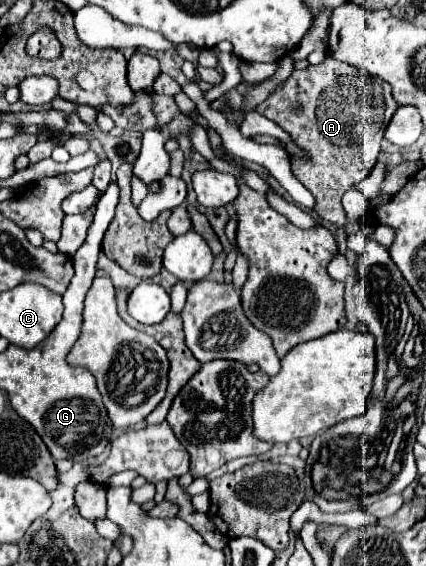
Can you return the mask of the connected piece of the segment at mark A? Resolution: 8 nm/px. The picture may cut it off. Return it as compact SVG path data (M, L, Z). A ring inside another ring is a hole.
M330 56L318 66L294 70L276 94L256 108L256 112L286 130L294 144L306 152L306 158L292 160L292 174L312 192L316 200L312 210L336 226L346 224L346 212L340 202L344 192L374 168L384 130L396 110L398 102L392 98L388 82L366 76Z

